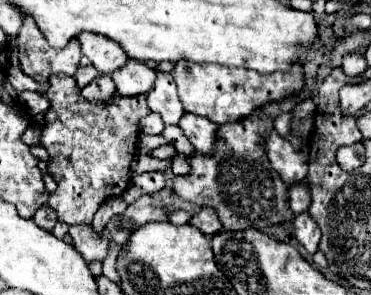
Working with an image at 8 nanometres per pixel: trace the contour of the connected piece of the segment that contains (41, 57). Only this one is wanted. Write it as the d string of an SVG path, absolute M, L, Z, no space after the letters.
M24 16L22 28L16 36L20 64L24 74L34 78L36 82L44 84L52 74L68 74L74 76L78 62L80 62L80 44L78 40L70 40L64 48L56 50L46 40L32 16Z

